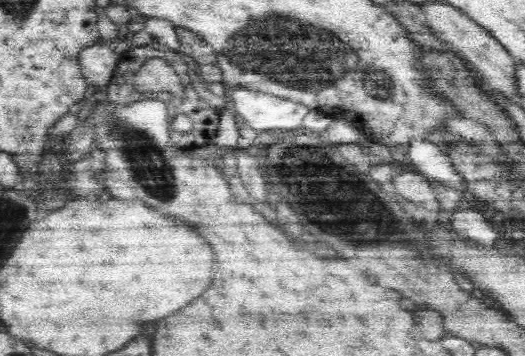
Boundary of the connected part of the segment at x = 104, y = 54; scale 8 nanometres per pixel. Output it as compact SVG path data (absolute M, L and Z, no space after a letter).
M100 43L80 53L83 74L89 82L98 86L108 86L111 83L110 79L116 74L114 69L119 60L120 51L111 50L108 43Z

